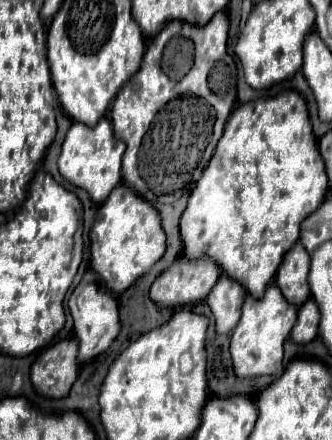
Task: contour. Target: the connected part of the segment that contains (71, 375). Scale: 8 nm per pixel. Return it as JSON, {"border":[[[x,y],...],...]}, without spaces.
{"border":[[[63,339],[45,349],[31,367],[31,383],[47,399],[67,397],[77,379],[77,343]]]}

